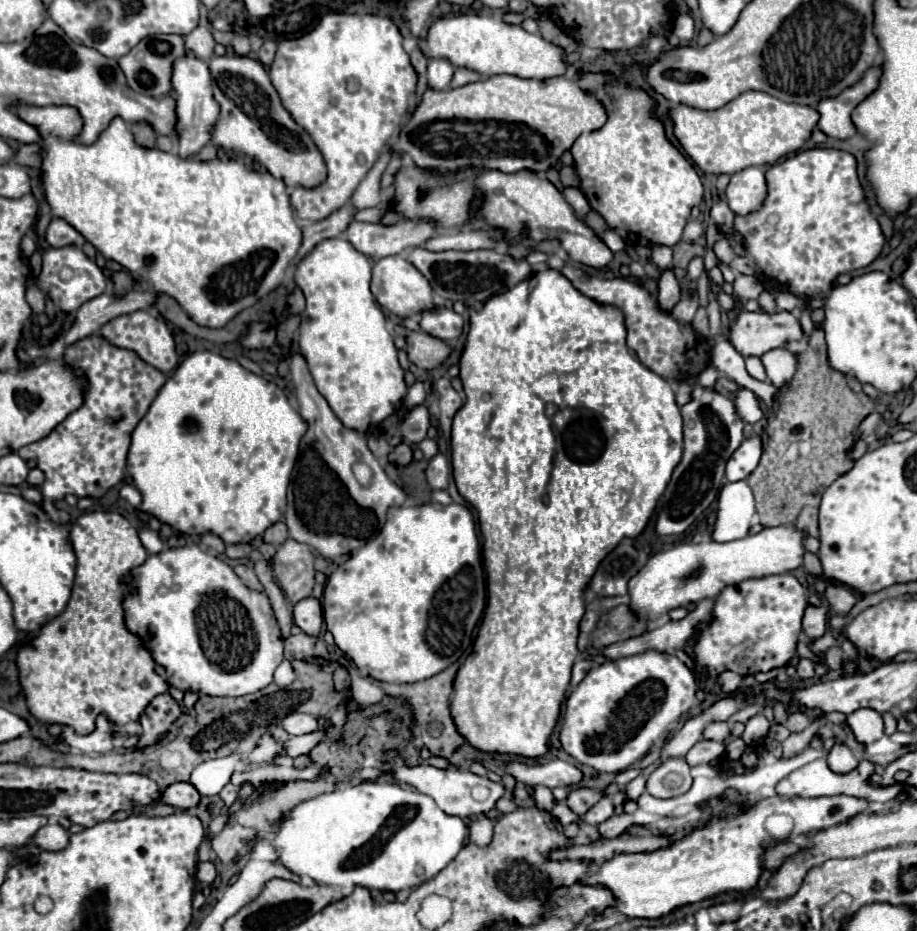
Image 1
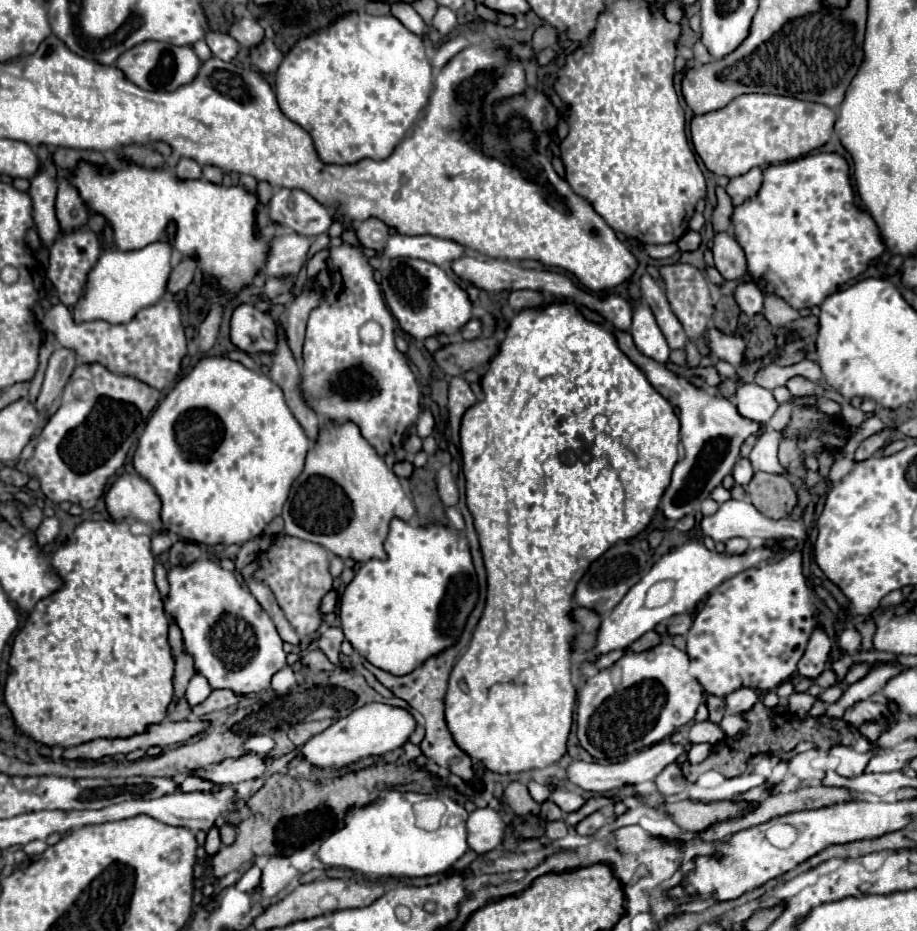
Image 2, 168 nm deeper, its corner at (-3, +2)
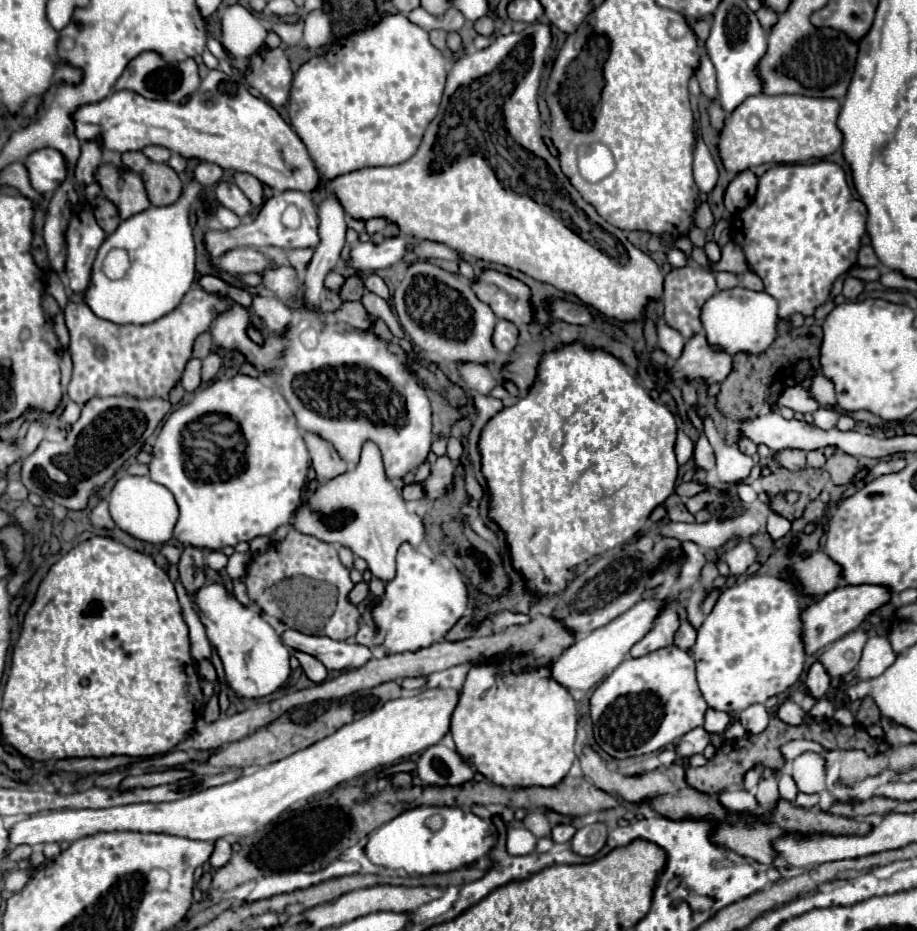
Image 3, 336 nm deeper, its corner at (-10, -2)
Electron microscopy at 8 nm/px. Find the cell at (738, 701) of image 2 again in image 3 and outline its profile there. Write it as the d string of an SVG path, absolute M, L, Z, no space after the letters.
M752 704L738 714L738 722L748 734L758 734L768 726L768 710L764 704Z

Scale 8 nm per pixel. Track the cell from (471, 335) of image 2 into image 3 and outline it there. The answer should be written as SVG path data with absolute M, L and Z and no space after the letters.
M498 320L496 322L496 328L494 328L494 334L492 334L492 344L496 346L498 352L502 354L510 354L512 348L516 346L516 340L518 338L518 328L508 322L508 320Z

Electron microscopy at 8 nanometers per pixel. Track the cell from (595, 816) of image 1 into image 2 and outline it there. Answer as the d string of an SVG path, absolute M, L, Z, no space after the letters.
M593 812L591 816L587 816L585 820L581 820L575 830L579 836L593 836L601 826L605 824L605 816L601 812Z

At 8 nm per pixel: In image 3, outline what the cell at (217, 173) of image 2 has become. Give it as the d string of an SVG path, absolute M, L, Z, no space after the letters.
M218 182L216 184L216 198L222 206L232 210L240 218L252 210L250 200L244 196L244 192L234 182Z

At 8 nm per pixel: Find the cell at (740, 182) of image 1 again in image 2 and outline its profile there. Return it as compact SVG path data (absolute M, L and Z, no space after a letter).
M751 168L747 174L733 178L727 186L727 194L731 196L733 204L737 206L745 202L745 198L753 198L753 194L757 194L757 190L761 188L761 178L763 178L761 168Z

